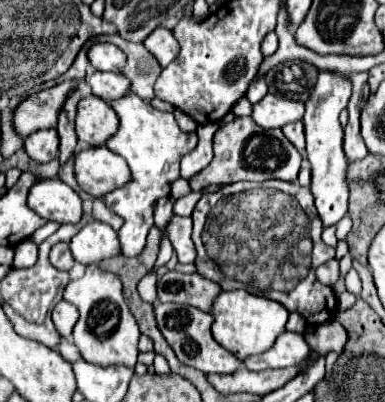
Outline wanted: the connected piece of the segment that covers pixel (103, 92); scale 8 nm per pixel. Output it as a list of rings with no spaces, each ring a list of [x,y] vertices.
[[[95,72],[93,76],[85,76],[85,82],[91,86],[93,94],[105,102],[113,102],[131,92],[129,78],[125,78],[121,72]]]

